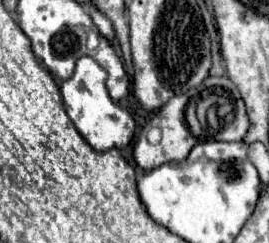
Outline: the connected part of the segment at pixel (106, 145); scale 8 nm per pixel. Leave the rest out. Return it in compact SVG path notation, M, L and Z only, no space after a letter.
M79 59L75 67L75 77L67 79L61 83L61 97L63 97L63 107L81 133L81 137L97 151L107 151L107 149L121 149L131 143L133 133L135 133L135 121L133 117L121 109L109 95L105 87L105 71L95 63L93 59Z

